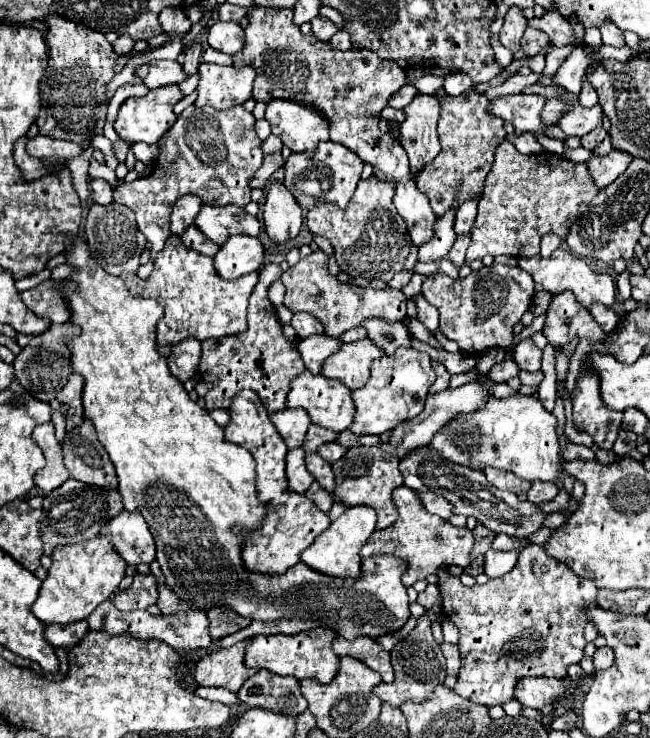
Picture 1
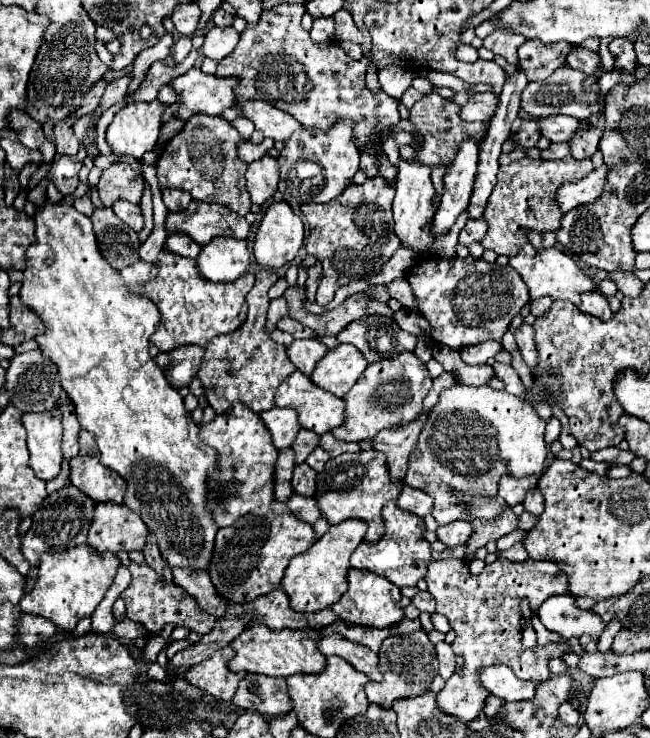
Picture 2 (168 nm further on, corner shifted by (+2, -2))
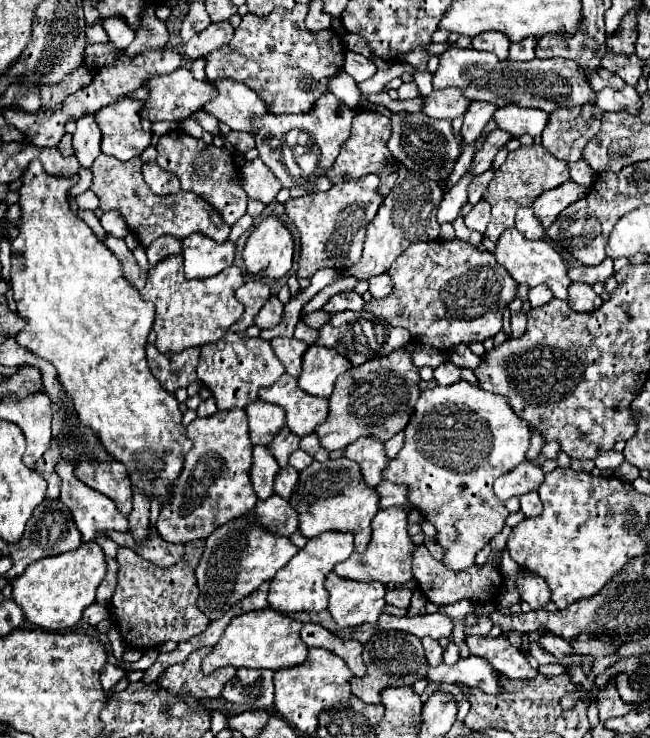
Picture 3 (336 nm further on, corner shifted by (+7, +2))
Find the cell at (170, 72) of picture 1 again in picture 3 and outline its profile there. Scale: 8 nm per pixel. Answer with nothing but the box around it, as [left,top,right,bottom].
[74,117,100,169]

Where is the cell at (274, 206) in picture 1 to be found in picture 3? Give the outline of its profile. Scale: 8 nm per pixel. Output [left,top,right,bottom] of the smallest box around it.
[242,215,292,279]

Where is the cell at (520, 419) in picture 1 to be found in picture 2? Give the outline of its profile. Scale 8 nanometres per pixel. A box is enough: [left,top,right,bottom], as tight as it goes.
[405,385,547,559]

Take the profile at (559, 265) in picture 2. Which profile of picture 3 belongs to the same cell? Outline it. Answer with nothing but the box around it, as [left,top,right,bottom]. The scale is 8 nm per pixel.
[494,229,570,299]

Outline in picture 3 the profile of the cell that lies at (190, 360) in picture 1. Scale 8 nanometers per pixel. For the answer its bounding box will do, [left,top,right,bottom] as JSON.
[146,345,200,393]

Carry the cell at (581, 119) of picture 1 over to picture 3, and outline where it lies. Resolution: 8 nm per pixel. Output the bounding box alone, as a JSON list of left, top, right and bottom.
[492,105,548,137]

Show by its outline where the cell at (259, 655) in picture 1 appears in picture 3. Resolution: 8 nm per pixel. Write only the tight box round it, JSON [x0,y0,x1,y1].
[202,609,308,673]

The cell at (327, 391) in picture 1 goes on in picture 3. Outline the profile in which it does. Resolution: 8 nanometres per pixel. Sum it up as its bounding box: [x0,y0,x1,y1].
[258,373,328,435]

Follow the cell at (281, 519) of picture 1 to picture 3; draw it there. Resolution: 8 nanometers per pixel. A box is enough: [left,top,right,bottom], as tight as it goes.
[196,517,298,619]

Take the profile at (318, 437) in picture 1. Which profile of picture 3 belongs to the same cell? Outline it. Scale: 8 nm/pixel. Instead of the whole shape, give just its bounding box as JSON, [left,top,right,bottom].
[266,427,300,467]

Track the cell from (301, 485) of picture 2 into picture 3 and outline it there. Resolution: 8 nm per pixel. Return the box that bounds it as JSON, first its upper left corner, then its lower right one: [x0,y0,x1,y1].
[274,465,298,499]

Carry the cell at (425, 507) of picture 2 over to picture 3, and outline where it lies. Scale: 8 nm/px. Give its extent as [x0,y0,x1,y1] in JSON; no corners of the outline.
[374,481,406,509]

